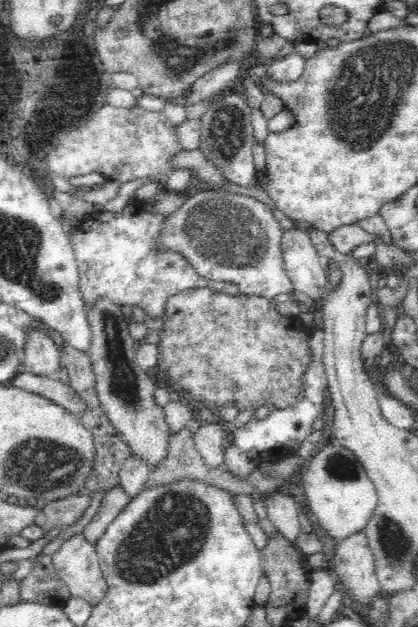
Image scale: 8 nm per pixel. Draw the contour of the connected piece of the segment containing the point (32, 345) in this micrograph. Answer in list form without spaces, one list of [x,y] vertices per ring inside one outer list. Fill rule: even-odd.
[[[30,329],[25,335],[25,360],[22,369],[44,377],[60,370],[61,349],[56,342],[38,329]]]

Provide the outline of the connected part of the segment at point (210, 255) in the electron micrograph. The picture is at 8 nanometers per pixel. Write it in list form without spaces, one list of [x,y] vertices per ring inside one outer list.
[[[199,191],[190,194],[184,204],[174,212],[174,218],[169,222],[169,226],[163,229],[158,245],[180,251],[203,278],[234,284],[238,286],[241,295],[274,300],[275,296],[292,294],[294,290],[294,283],[290,281],[283,261],[281,242],[284,233],[285,230],[273,210],[260,200],[227,191]]]

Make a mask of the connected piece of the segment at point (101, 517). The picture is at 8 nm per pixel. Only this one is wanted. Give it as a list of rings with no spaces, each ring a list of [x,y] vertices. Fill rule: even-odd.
[[[120,484],[105,492],[101,504],[90,523],[83,529],[83,536],[90,542],[95,542],[103,535],[106,527],[122,512],[129,503]]]

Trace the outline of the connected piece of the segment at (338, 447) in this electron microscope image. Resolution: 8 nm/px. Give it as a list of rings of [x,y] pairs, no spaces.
[[[324,441],[316,449],[315,454],[304,465],[300,472],[300,480],[304,487],[304,496],[308,496],[310,510],[320,520],[320,526],[337,542],[345,540],[357,532],[364,531],[377,505],[377,490],[366,474],[356,455],[336,441]]]

